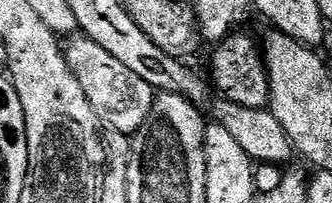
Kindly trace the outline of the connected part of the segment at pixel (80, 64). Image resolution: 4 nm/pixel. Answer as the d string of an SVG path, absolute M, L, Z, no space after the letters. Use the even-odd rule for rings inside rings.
M75 36L65 46L65 55L68 68L80 84L81 92L87 98L93 112L100 121L112 126L120 133L131 136L135 131L145 124L149 112L155 103L156 91L137 72L129 72L121 60L109 56L101 44L97 44L92 38L86 36ZM72 41L72 42L71 42Z

